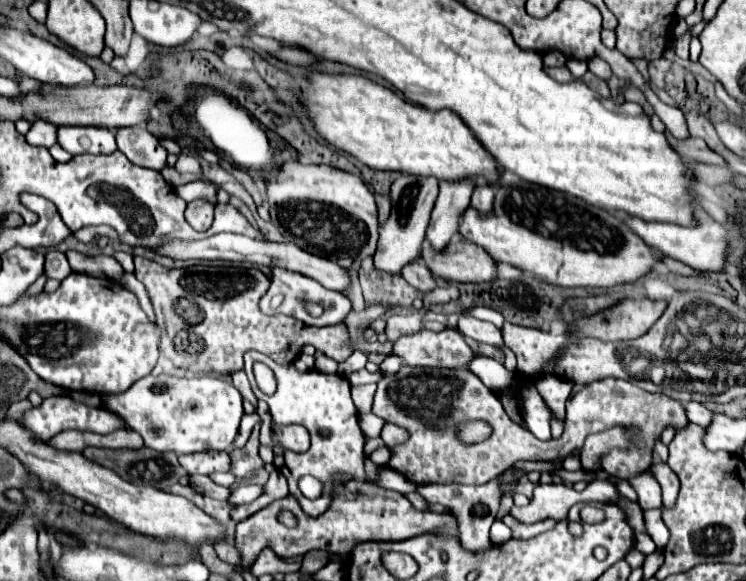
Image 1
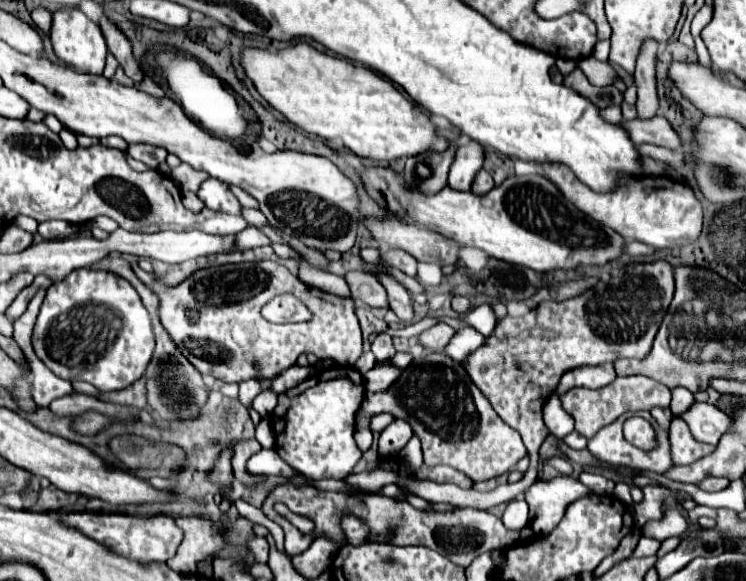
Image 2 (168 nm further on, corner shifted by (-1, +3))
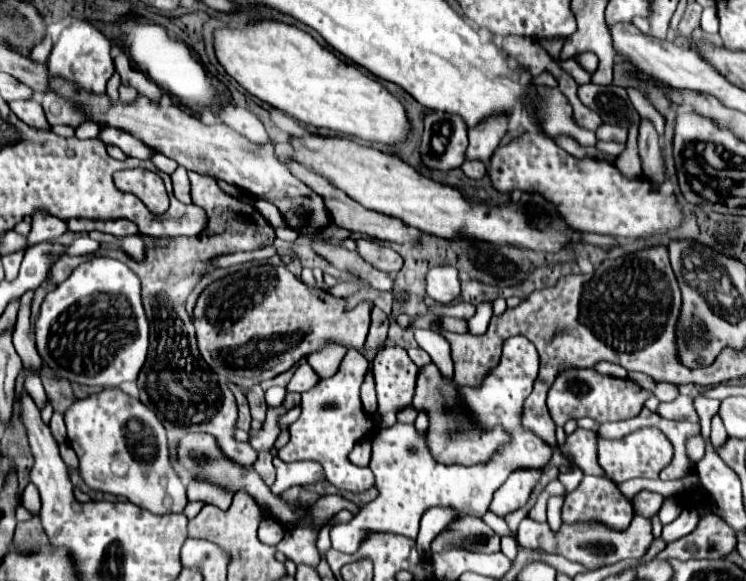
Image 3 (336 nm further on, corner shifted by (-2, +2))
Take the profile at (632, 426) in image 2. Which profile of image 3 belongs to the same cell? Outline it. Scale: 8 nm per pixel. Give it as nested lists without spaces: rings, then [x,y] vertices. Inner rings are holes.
[[[656,427],[636,429],[634,433],[626,435],[620,441],[608,441],[598,437],[598,463],[612,481],[628,481],[634,477],[658,479],[660,469],[670,461],[670,457],[672,457],[672,445],[666,439],[666,435]]]

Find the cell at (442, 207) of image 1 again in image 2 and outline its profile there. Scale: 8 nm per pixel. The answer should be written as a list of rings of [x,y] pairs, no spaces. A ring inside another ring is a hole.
[[[469,140],[465,146],[461,144],[449,172],[449,186],[455,190],[469,190],[475,174],[481,170],[485,160],[485,150],[481,144]]]

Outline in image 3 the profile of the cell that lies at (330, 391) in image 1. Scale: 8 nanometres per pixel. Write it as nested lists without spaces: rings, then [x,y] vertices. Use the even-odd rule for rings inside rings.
[[[348,351],[338,373],[320,379],[312,389],[302,393],[302,413],[290,425],[290,441],[278,451],[286,463],[316,461],[322,465],[326,479],[344,491],[366,491],[374,485],[374,475],[368,467],[358,467],[350,461],[350,451],[358,439],[372,433],[372,419],[364,413],[360,401],[360,387],[368,373],[368,361],[360,351]]]

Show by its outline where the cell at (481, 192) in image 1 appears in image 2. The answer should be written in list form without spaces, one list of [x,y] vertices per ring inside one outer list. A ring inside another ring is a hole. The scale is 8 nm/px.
[[[479,170],[477,176],[475,176],[475,180],[473,180],[473,184],[471,184],[471,192],[475,192],[475,194],[485,194],[485,192],[489,192],[493,186],[495,186],[495,184],[493,184],[493,178],[491,178],[485,170]]]

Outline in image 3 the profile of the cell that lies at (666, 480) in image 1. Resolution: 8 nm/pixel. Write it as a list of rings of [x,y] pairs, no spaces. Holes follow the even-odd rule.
[[[714,415],[714,419],[712,419],[712,447],[714,447],[714,451],[718,451],[726,441],[728,441],[728,433],[724,429],[724,423],[722,423],[720,415]]]

